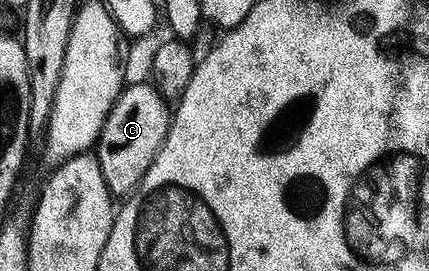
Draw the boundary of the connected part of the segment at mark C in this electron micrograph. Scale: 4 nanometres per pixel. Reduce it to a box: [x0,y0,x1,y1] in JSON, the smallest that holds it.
[95,83,171,198]

